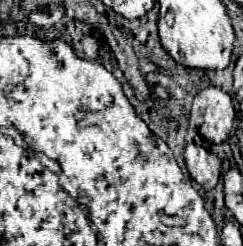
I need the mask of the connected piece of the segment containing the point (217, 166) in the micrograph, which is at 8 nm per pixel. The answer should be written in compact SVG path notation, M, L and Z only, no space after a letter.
M189 143L185 147L185 165L189 175L205 189L215 189L219 175L221 175L221 161L215 153L207 151L201 145Z

